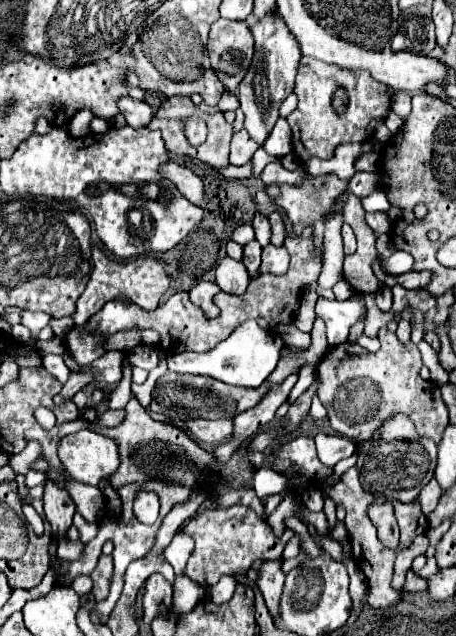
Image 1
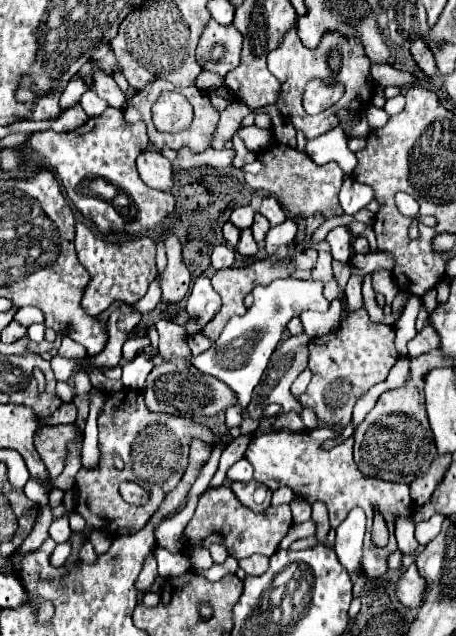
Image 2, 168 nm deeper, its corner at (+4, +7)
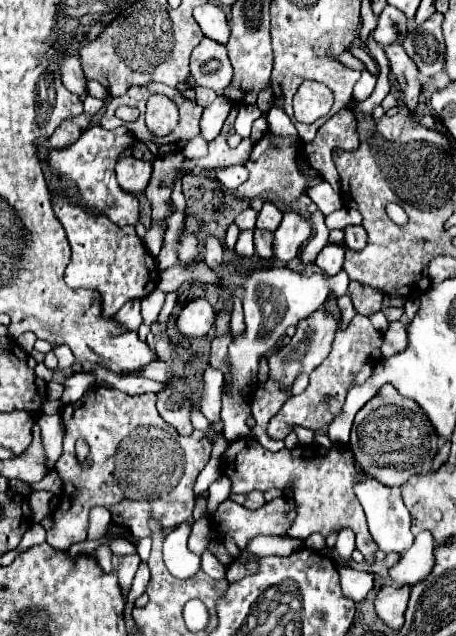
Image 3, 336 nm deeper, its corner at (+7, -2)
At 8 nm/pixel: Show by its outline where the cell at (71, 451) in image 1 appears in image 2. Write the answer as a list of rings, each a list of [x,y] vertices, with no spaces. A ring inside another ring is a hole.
[[[59,424],[59,426],[43,426],[35,436],[35,448],[47,468],[51,478],[57,478],[63,470],[65,460],[65,444],[75,438],[73,424]]]

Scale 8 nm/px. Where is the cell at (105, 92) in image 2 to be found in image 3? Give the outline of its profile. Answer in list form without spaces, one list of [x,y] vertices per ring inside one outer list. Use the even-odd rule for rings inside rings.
[[[64,57],[62,65],[62,83],[76,93],[78,97],[86,97],[88,95],[88,79],[84,79],[84,69],[82,69],[82,61],[78,57]]]

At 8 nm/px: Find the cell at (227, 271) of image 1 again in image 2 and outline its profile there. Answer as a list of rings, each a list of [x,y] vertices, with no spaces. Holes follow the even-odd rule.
[[[219,244],[213,248],[213,254],[211,254],[211,264],[213,268],[221,270],[221,268],[229,268],[233,264],[233,248],[225,246],[225,244]]]

